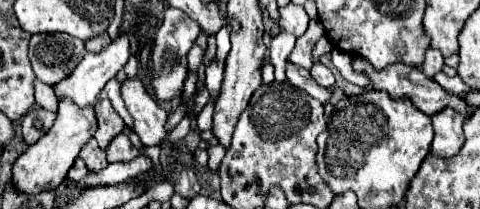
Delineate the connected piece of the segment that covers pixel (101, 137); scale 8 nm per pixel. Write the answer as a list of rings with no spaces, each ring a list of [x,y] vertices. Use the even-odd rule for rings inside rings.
[[[101,98],[95,102],[95,112],[97,112],[97,120],[99,120],[99,128],[95,132],[95,140],[101,148],[107,148],[109,142],[121,134],[125,130],[125,122],[121,120],[121,116],[113,110],[111,102],[107,98]]]

